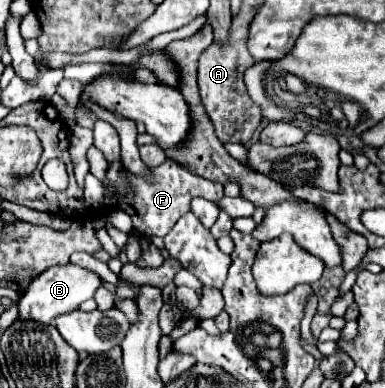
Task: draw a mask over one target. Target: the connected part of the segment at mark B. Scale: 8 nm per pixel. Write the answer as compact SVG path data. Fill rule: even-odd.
M68 262L66 266L52 266L40 276L36 276L30 283L28 290L24 292L23 309L19 312L21 320L36 320L42 324L50 324L58 314L76 310L84 300L90 300L94 292L102 286L102 280L96 272L76 266Z

